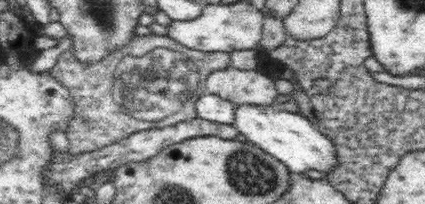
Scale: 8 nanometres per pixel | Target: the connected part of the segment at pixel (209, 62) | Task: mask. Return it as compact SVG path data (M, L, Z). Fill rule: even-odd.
M133 35L127 44L115 48L99 61L83 62L78 58L78 52L73 47L59 55L57 62L51 68L51 73L71 89L71 95L77 103L75 118L71 120L70 130L66 136L70 142L68 154L79 156L102 146L114 143L128 134L151 130L155 127L171 126L176 122L185 122L197 118L195 98L205 92L203 80L209 74L230 66L228 53L207 53L192 50L179 45L167 35L148 36Z

